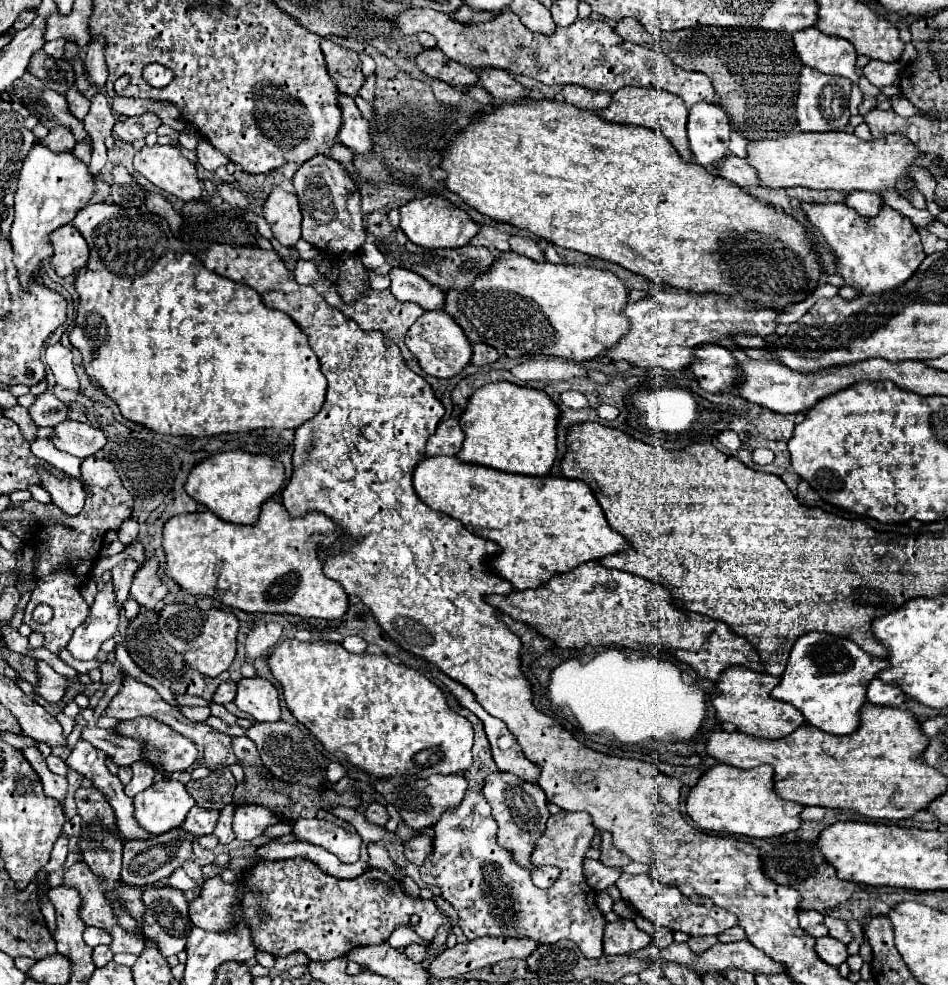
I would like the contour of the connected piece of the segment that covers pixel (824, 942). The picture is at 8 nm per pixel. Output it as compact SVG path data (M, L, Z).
M822 936L822 938L816 938L816 946L814 946L816 954L830 966L840 966L846 958L848 958L848 952L846 952L846 946L830 936Z

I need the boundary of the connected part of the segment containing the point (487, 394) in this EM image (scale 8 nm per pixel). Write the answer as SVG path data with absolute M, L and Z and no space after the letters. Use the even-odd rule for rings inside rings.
M512 382L486 384L470 396L458 418L466 438L456 458L466 464L478 464L500 472L544 476L556 458L556 418L558 408L542 390Z

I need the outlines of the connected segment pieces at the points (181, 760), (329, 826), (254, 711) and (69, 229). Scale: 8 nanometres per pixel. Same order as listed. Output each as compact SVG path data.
M152 716L120 720L112 730L120 736L140 740L144 760L150 764L162 764L166 772L186 770L198 758L198 746L190 738L174 732L168 724Z
M298 818L292 824L292 834L296 836L296 840L304 840L308 844L326 848L328 852L338 856L340 862L352 864L360 858L362 838L358 836L358 832L348 832L346 828L336 826L328 820Z
M242 678L234 704L258 722L276 722L282 716L280 694L276 686L264 678Z
M66 224L66 226L58 228L50 238L52 238L52 246L54 246L52 266L58 276L70 276L88 264L88 260L90 260L88 244L80 236L80 232L74 224Z

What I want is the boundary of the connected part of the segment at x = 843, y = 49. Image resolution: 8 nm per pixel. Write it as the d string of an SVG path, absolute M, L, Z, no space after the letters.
M806 28L794 34L794 44L804 66L844 76L852 82L858 80L856 48L848 40L826 36L818 28Z

